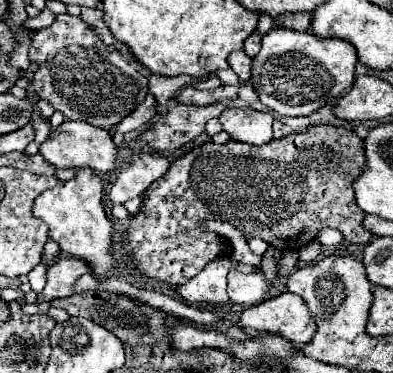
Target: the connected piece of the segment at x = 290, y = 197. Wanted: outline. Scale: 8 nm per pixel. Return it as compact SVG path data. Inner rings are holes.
M311 126L301 134L289 134L267 144L253 146L237 140L225 144L205 142L185 156L177 158L169 172L163 174L143 194L139 212L131 218L127 230L127 242L131 246L129 258L141 276L167 282L171 286L185 284L197 276L211 260L229 256L229 248L223 248L223 236L211 234L201 226L203 220L221 220L233 224L241 234L249 238L261 238L273 248L301 250L305 244L317 238L321 228L337 228L353 244L367 244L371 234L361 226L365 212L355 204L353 182L363 172L365 148L363 140L347 128L337 126Z

